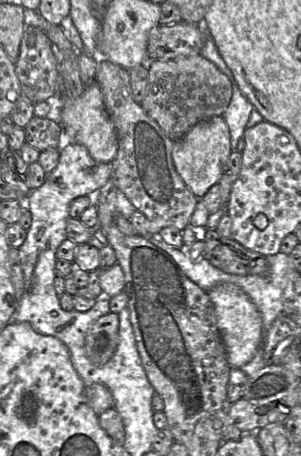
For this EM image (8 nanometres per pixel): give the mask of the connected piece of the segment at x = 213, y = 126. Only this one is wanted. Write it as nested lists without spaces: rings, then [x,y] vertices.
[[[221,115],[198,122],[183,138],[174,141],[172,159],[184,183],[196,197],[202,199],[211,186],[219,183],[230,153],[229,127]]]

